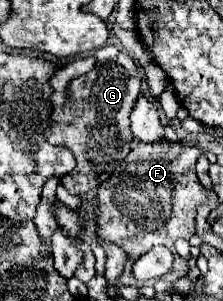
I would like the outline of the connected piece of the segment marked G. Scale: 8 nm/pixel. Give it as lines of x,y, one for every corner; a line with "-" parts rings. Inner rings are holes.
118,56
110,62
98,62
94,70
70,82
72,96
60,112
52,112
52,128
46,132
50,144
70,148
76,158
76,168
62,178
70,194
98,188
132,150
130,112
142,92
142,78
144,70
130,56

